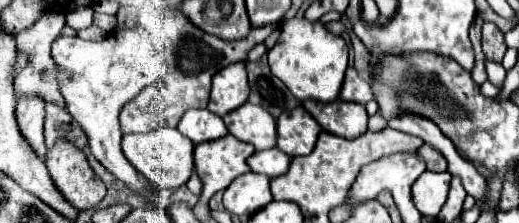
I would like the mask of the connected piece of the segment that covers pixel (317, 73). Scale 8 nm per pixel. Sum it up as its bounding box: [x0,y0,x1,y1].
[269,18,349,104]

